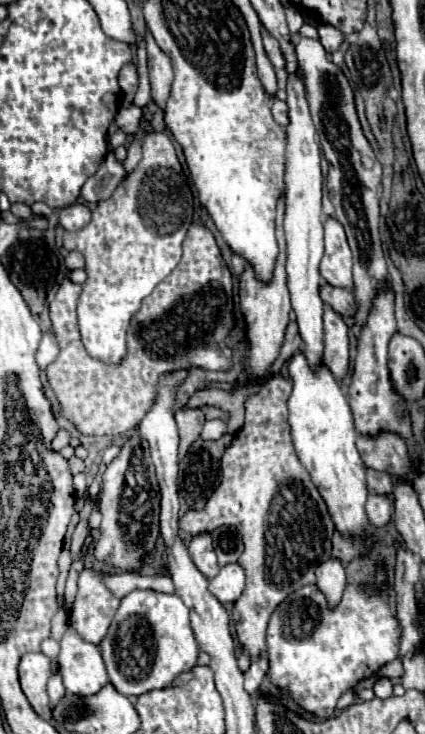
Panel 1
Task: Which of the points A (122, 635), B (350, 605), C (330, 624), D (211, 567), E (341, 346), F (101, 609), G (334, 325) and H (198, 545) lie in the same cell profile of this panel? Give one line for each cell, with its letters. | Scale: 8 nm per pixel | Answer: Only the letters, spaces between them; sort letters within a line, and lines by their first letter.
A
B C
D H
E G
F

